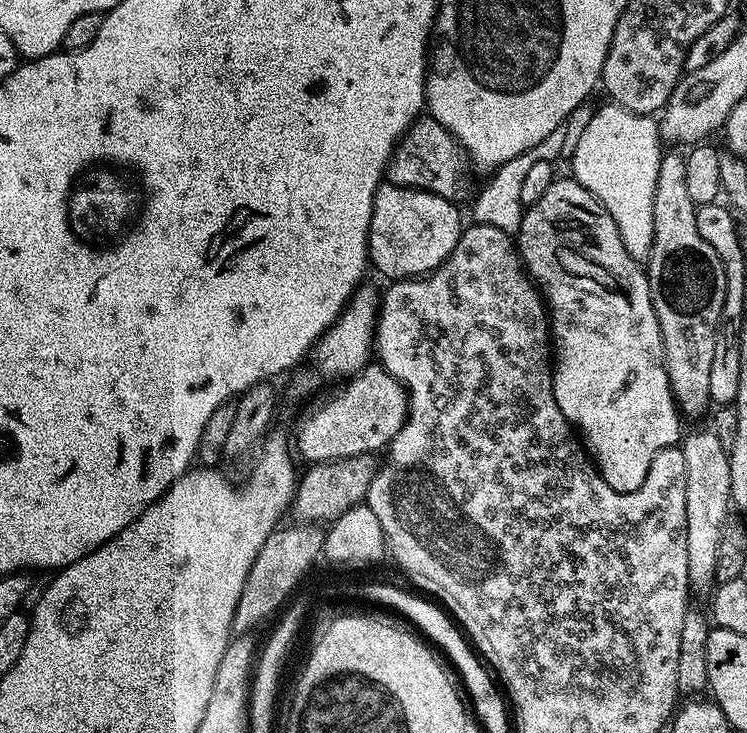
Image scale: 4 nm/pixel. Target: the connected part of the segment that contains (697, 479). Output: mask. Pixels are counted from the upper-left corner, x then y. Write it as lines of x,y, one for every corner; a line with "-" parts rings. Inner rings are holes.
715,431
692,432
683,437
686,458
686,566
691,591
711,593
715,589
718,566
718,542
722,526
729,519
730,462
727,447
716,437

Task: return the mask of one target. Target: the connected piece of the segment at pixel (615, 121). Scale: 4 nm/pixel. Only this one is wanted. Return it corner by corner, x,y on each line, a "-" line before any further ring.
605,102
585,122
572,152
571,179
586,186
602,202
610,218
614,218
614,226
618,226
622,246
641,262
647,261
654,242
654,186
658,182
661,155
657,121
611,102

